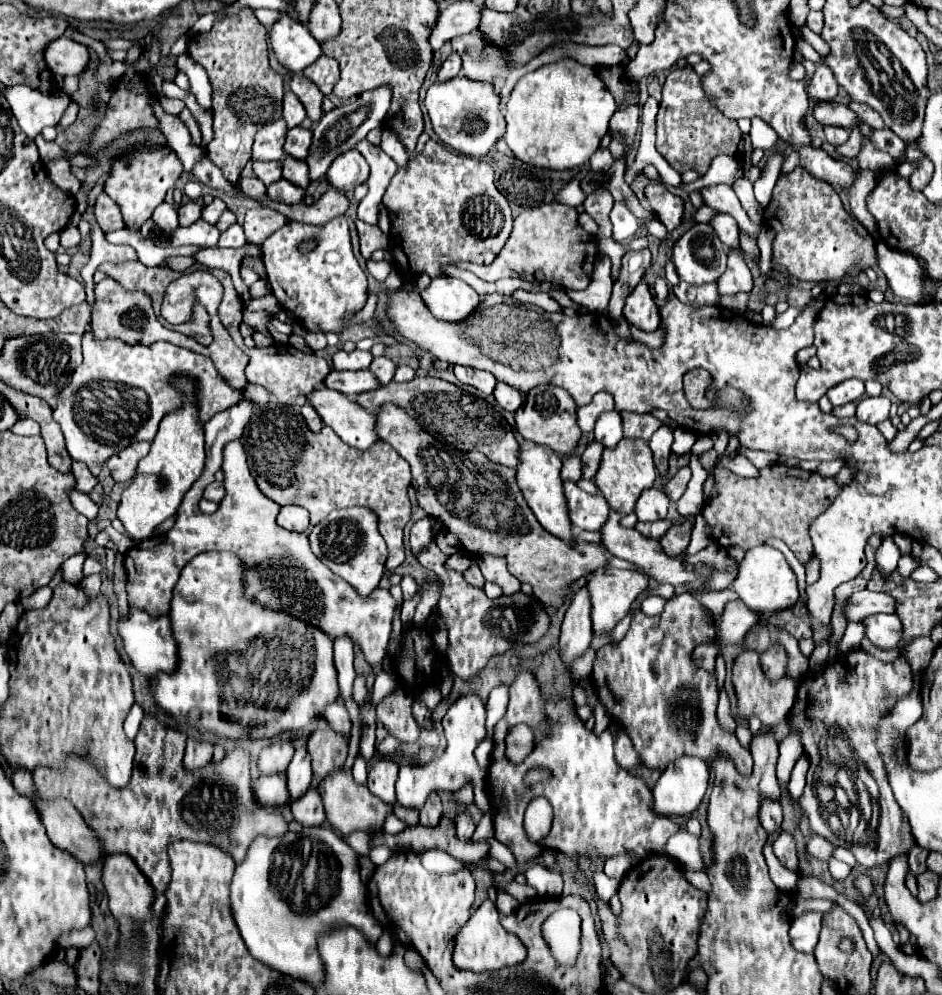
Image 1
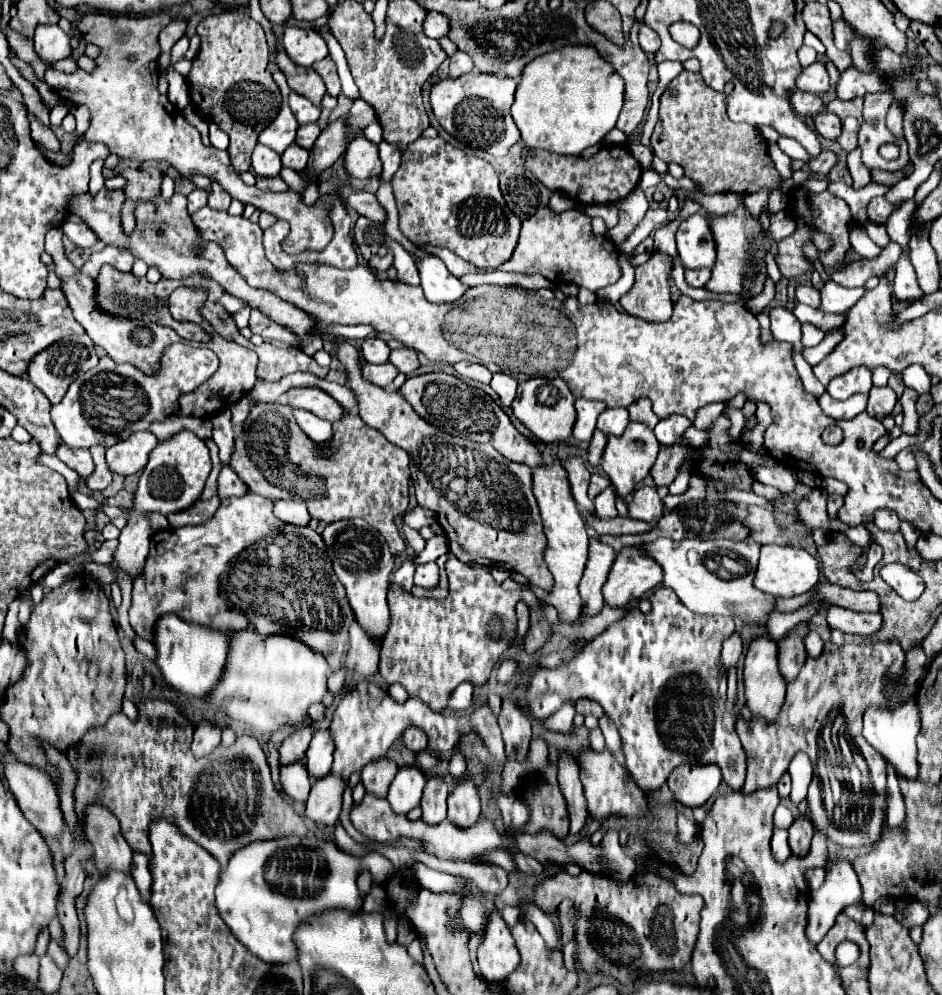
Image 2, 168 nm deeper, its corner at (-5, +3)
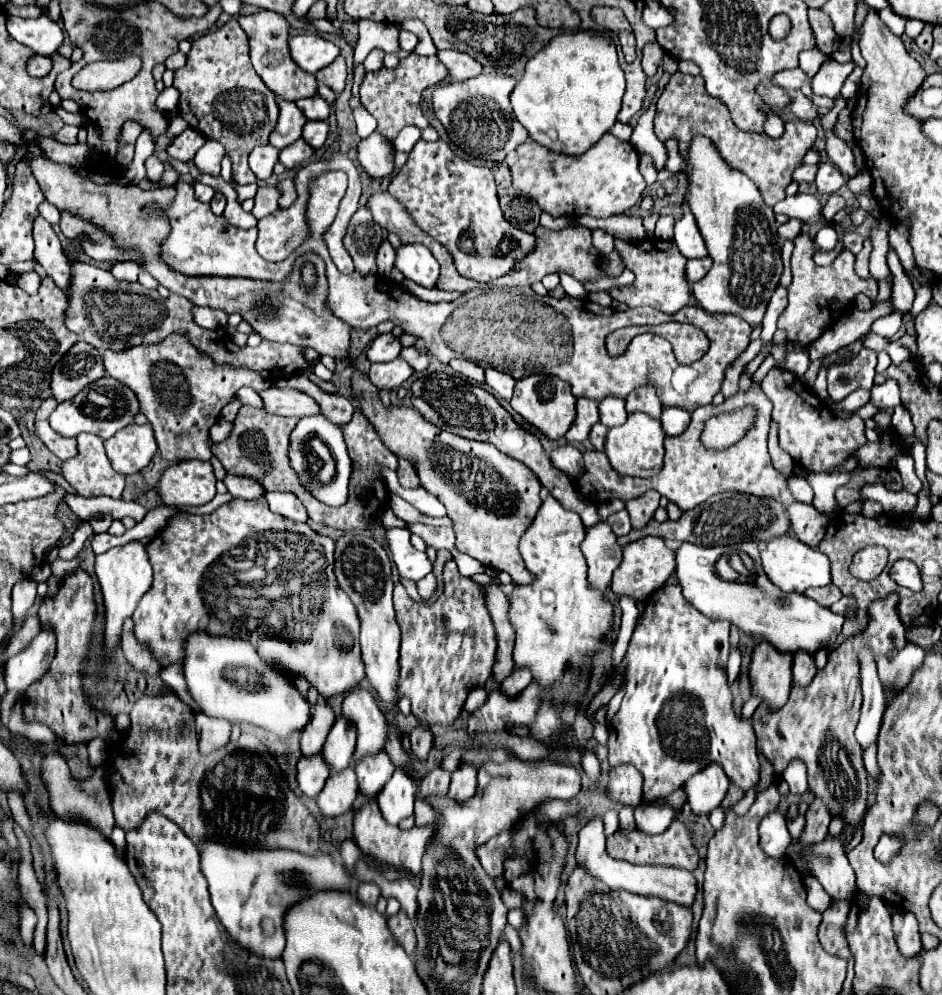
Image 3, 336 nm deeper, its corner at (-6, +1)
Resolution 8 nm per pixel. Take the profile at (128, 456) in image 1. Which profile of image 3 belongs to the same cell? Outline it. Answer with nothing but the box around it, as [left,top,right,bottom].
[104,423,158,475]

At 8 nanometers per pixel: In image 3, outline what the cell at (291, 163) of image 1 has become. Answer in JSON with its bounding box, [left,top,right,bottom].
[280,139,314,169]

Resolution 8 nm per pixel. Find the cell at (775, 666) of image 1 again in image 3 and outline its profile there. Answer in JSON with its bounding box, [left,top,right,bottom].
[792,651,816,685]

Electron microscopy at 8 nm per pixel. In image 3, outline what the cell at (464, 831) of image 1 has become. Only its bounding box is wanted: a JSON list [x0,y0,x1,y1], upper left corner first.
[448,763,478,803]

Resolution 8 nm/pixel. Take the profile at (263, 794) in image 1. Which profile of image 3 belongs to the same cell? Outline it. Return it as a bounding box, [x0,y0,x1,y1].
[296,755,330,797]

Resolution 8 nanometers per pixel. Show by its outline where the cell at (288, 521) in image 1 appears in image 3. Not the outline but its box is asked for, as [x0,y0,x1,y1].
[264,493,308,521]

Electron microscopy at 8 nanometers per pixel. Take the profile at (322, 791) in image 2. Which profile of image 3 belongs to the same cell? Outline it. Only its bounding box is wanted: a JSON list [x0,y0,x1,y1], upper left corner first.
[316,767,358,817]

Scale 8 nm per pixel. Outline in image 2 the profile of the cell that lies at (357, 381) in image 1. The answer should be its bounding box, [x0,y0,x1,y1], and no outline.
[363,363,399,387]

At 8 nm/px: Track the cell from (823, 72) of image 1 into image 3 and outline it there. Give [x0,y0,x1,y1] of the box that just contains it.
[772,69,810,91]

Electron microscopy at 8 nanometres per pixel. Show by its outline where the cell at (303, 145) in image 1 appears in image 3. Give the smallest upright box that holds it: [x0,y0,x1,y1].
[302,121,328,149]

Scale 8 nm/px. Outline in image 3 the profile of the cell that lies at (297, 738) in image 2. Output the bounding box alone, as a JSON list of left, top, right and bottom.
[300,697,334,757]

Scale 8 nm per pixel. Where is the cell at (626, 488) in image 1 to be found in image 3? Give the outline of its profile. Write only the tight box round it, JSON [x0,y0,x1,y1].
[604,413,664,477]

